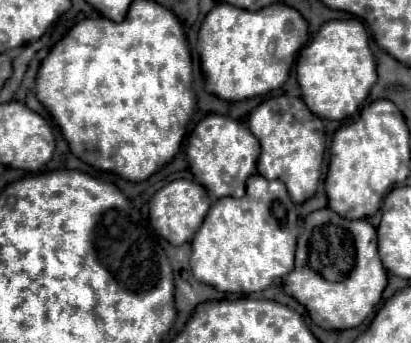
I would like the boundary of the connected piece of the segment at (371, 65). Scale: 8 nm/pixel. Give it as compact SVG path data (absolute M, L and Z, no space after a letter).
M357 18L325 22L297 58L297 82L301 86L303 100L313 114L327 120L355 116L369 96L375 80L375 58L367 44L365 26Z

